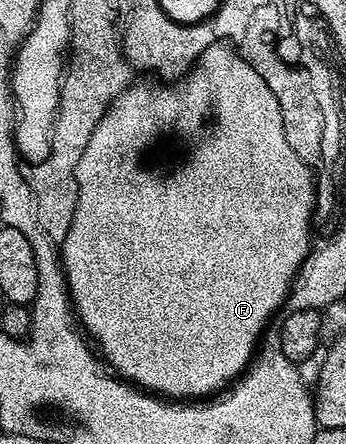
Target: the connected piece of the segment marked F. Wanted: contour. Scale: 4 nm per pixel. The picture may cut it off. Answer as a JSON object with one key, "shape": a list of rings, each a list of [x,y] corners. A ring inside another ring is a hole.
{"shape":[[[224,42],[212,44],[200,53],[196,63],[181,76],[184,77],[173,84],[129,84],[128,89],[106,110],[98,126],[94,126],[86,146],[74,160],[76,209],[70,230],[59,245],[60,263],[64,266],[64,277],[68,279],[68,295],[72,297],[74,316],[79,327],[87,333],[107,367],[117,377],[164,398],[208,398],[216,394],[211,392],[219,388],[227,389],[247,369],[257,351],[258,341],[263,337],[265,328],[269,327],[271,320],[268,319],[276,311],[279,313],[288,299],[292,279],[310,251],[308,228],[310,230],[313,227],[318,188],[312,185],[313,169],[304,164],[286,142],[278,98],[270,86],[266,86],[262,74],[258,74],[258,70],[254,70],[254,66],[250,66],[250,62],[246,62],[235,47]],[[171,132],[177,132],[186,143],[192,144],[188,157],[181,162],[180,168],[172,168],[169,172],[147,168],[143,160],[148,148],[154,147]]]}

